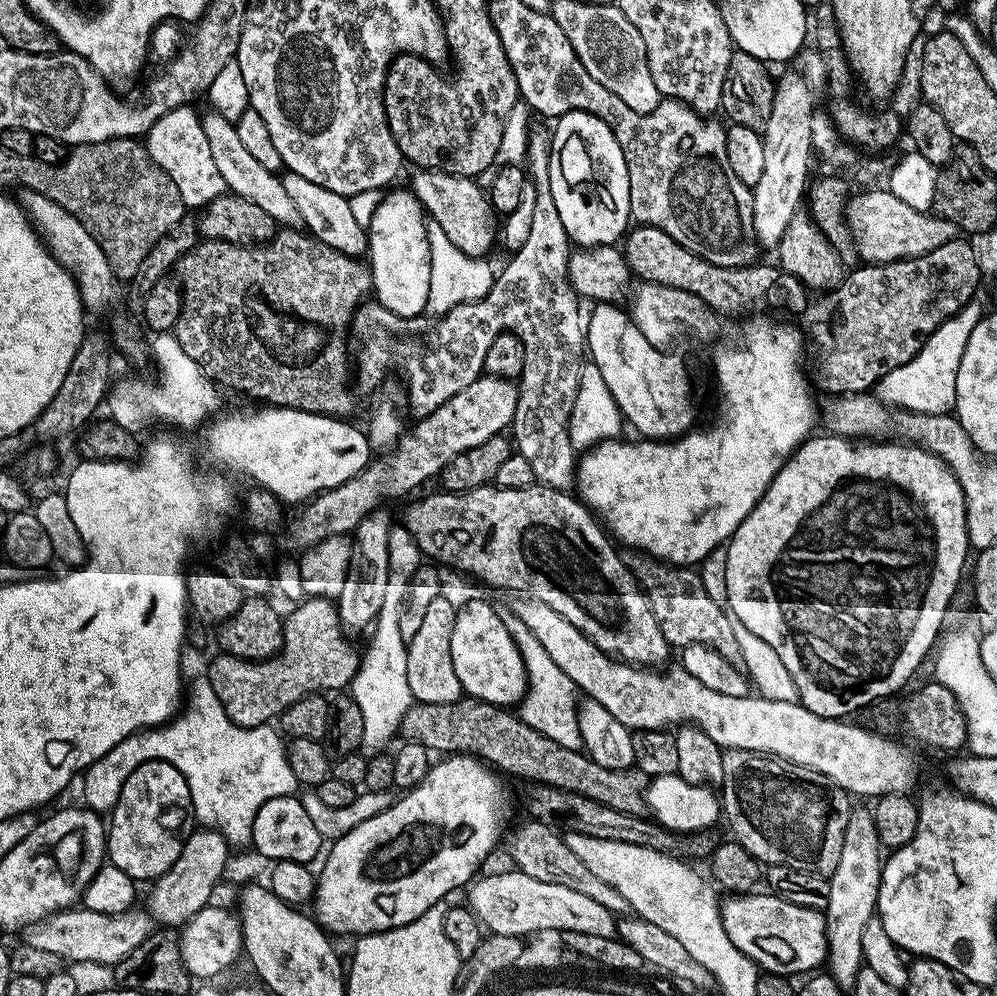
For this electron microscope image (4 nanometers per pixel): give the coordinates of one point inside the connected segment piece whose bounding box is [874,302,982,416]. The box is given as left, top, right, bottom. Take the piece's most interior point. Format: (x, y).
(927, 384)

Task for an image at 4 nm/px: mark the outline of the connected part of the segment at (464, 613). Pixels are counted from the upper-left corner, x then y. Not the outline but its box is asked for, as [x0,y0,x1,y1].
[450,599,528,706]

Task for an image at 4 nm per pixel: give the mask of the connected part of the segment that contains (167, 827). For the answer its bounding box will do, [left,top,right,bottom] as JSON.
[106,760,191,881]

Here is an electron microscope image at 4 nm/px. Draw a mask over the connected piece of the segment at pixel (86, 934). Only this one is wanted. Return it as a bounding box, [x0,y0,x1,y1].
[23,906,154,966]

